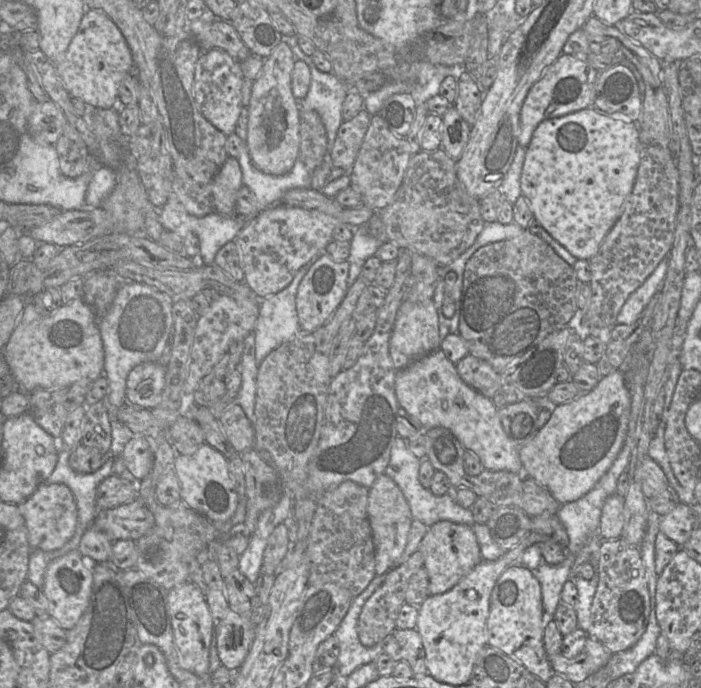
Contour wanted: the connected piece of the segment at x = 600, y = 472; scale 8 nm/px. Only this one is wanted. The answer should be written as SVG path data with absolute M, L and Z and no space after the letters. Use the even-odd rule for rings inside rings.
M618 370L602 377L590 392L581 393L577 398L554 407L552 415L546 425L538 431L536 436L528 444L519 449L519 456L523 466L523 475L546 487L560 504L566 504L580 499L593 489L602 476L609 470L620 453L627 436L630 413L631 395L626 386L624 374Z

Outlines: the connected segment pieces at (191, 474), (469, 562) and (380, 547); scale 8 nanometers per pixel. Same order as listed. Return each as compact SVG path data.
M203 443L191 454L177 454L173 470L179 480L181 500L188 507L201 513L213 523L225 522L232 517L240 497L228 470L228 459L221 452Z
M443 520L428 528L418 550L423 554L429 576L429 595L442 594L454 587L482 560L480 547L473 529L460 523Z
M386 473L379 475L369 488L367 512L375 547L375 572L376 575L386 574L392 567L398 565L398 560L408 542L413 520L401 489Z

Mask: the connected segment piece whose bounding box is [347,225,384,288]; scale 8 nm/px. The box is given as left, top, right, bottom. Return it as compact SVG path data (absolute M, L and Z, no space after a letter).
M365 225L354 229L353 237L349 244L350 253L347 259L349 264L348 288L361 276L365 261L376 254L382 243L384 242L379 241L369 234Z

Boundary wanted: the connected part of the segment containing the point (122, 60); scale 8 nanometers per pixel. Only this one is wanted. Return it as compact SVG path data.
M86 9L62 62L55 65L71 98L78 98L97 109L118 104L118 89L124 76L134 72L134 62L123 34L103 11Z

